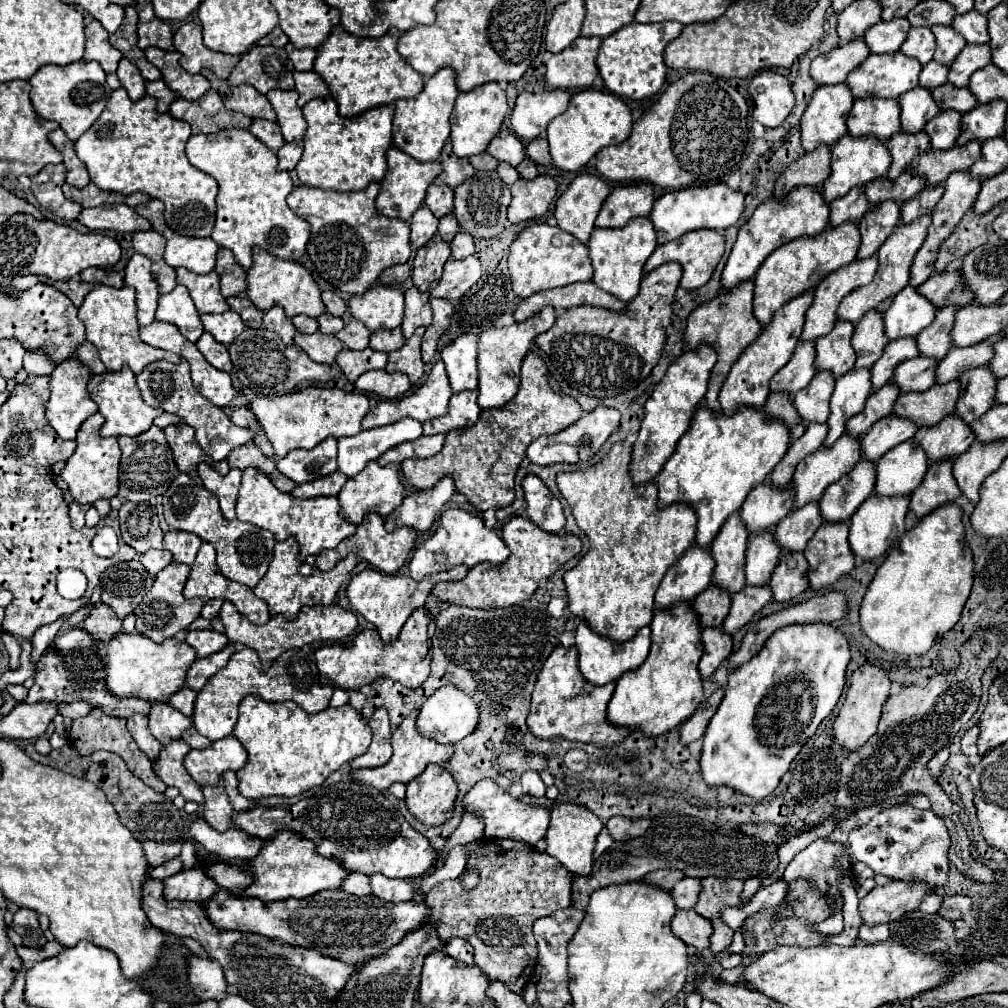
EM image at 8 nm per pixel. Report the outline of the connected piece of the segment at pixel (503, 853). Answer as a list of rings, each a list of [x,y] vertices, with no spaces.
[[[480,840],[470,842],[468,848],[472,850],[466,868],[476,870],[480,874],[480,882],[474,890],[464,890],[460,878],[440,882],[426,894],[426,906],[432,910],[428,922],[438,922],[438,934],[444,942],[454,936],[468,940],[474,946],[474,962],[476,966],[490,978],[502,982],[514,994],[522,994],[530,974],[536,966],[536,944],[532,934],[532,924],[538,918],[554,914],[556,910],[568,908],[570,892],[572,892],[572,874],[556,862],[556,858],[538,852],[534,846],[518,842],[518,840]]]

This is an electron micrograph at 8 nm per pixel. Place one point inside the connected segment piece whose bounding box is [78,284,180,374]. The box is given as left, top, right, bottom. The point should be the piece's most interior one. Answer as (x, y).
(109, 314)

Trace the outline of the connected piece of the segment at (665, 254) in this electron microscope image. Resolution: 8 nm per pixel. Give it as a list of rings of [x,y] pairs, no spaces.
[[[694,230],[694,232],[684,234],[684,238],[680,238],[680,240],[672,240],[672,242],[658,246],[652,252],[652,256],[648,258],[644,272],[652,272],[654,268],[658,268],[660,264],[666,264],[666,262],[678,262],[678,264],[682,264],[682,270],[684,270],[682,288],[696,290],[710,280],[710,276],[712,276],[714,268],[718,266],[722,254],[724,254],[724,236],[720,232],[716,232],[716,230]]]

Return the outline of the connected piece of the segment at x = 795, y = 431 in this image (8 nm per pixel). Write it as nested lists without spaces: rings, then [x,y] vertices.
[[[770,394],[766,400],[764,410],[780,420],[784,420],[790,426],[792,432],[792,440],[800,438],[806,430],[804,422],[800,422],[800,414],[796,414],[796,408],[792,406],[792,398],[790,394]]]

